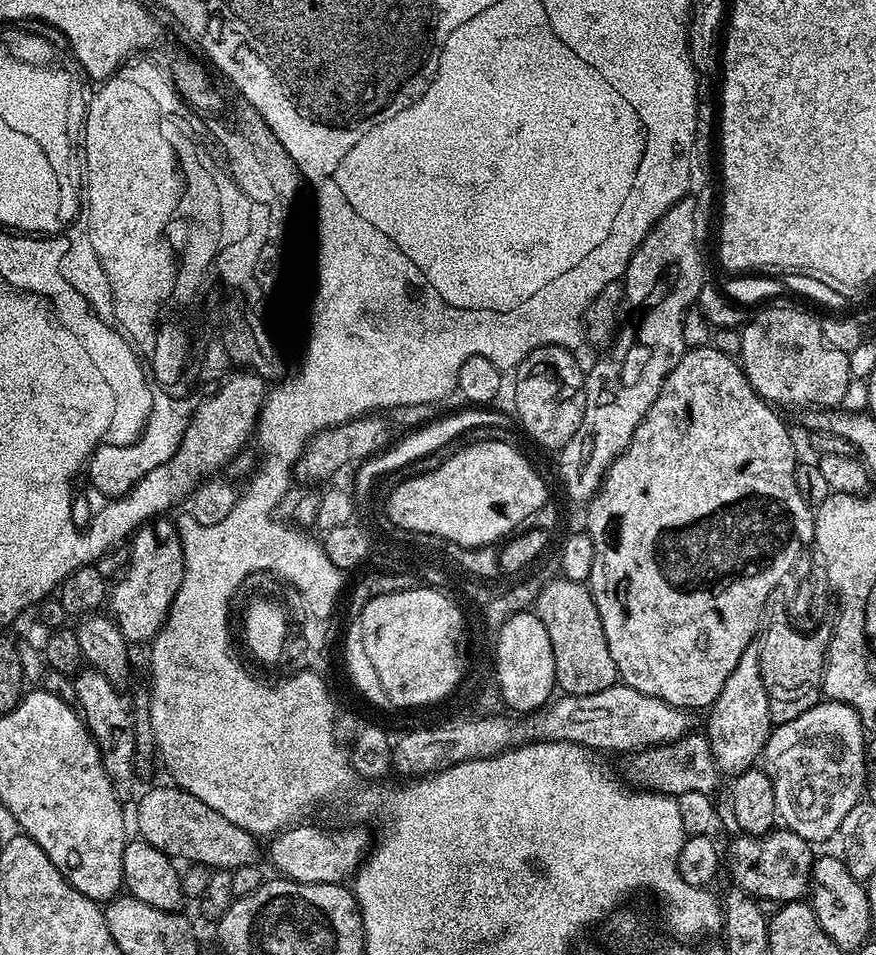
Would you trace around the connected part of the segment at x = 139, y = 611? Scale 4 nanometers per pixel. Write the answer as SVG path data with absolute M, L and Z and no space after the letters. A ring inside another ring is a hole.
M153 518L140 525L130 540L128 563L119 573L117 584L113 583L110 588L110 612L129 645L147 645L156 639L183 581L184 551L176 520Z

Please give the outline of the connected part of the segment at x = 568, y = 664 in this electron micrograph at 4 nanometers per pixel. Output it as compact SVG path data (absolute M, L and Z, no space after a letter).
M565 578L550 581L538 594L534 611L542 626L546 626L546 634L550 634L556 682L561 693L569 696L598 694L598 690L606 690L617 683L614 658L610 658L610 646L606 642L606 630L602 630L602 618L587 583Z

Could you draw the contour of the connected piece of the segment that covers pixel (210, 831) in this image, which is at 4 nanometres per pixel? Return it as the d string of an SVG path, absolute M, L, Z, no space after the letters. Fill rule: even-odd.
M171 786L172 788L152 788L136 804L136 828L139 839L150 842L158 850L162 850L166 855L172 857L173 861L193 860L196 864L205 864L208 870L231 870L241 868L247 864L256 864L256 840L257 837L251 832L247 832L242 826L234 826L230 818L222 818L218 810L210 810L206 802L194 798L182 787Z

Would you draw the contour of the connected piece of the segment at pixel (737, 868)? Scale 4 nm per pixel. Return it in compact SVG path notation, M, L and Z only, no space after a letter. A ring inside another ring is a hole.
M772 830L765 836L750 836L745 834L737 835L738 838L726 848L726 872L732 875L731 883L740 888L746 895L759 899L774 899L781 902L796 902L800 896L809 891L812 878L812 866L814 863L813 845L804 841L794 832L787 830Z

